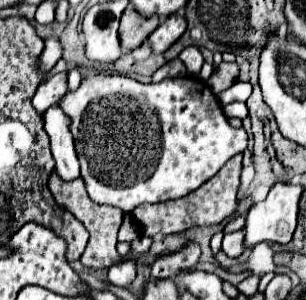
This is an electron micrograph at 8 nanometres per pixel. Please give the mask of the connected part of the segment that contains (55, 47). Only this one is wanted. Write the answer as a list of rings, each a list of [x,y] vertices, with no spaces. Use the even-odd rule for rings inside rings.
[[[45,39],[45,49],[37,61],[37,63],[41,63],[39,69],[43,73],[51,71],[55,67],[55,63],[61,59],[61,53],[63,53],[63,49],[61,49],[61,43],[57,39]]]

